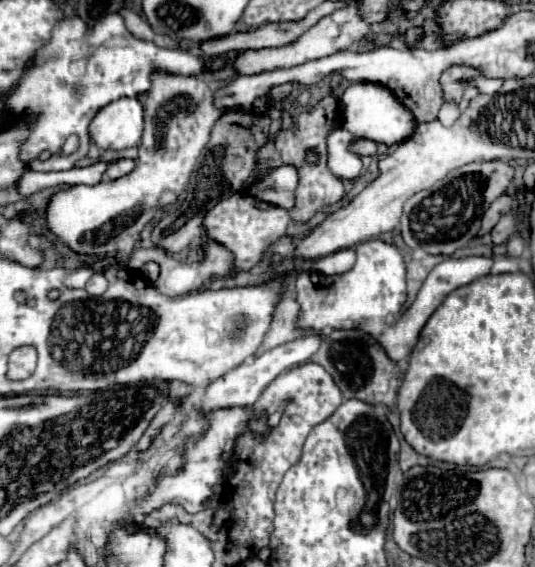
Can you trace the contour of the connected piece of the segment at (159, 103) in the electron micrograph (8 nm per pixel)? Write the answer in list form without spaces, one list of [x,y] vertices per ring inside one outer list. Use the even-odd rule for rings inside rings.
[[[155,71],[145,103],[145,131],[135,171],[93,187],[73,185],[53,193],[45,209],[47,229],[75,253],[93,255],[97,259],[107,255],[127,259],[155,211],[173,203],[187,187],[193,165],[207,145],[215,121],[223,113],[213,105],[211,95],[209,85],[195,75]]]

